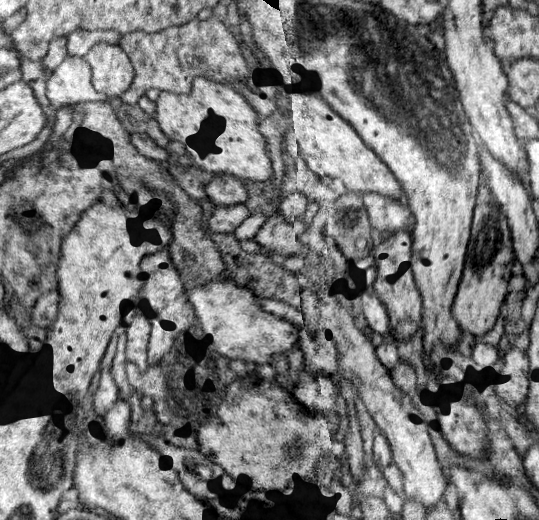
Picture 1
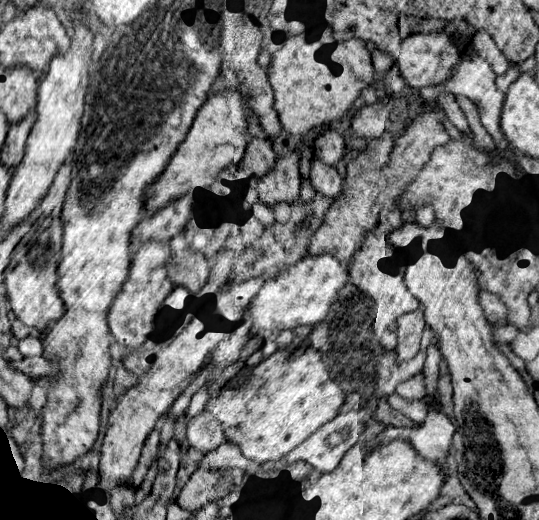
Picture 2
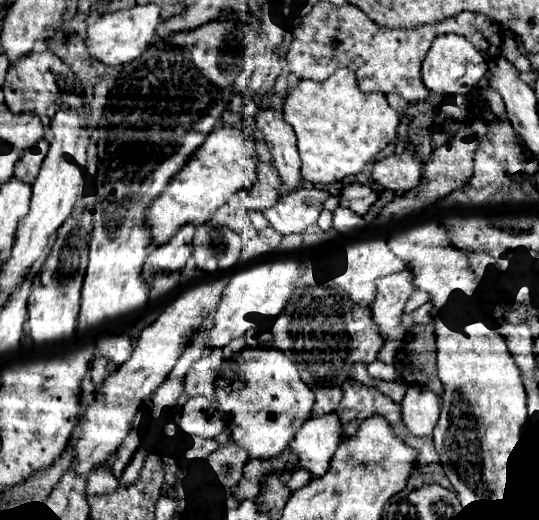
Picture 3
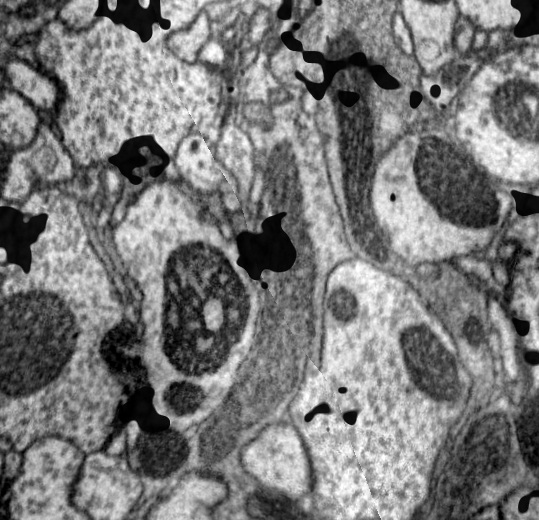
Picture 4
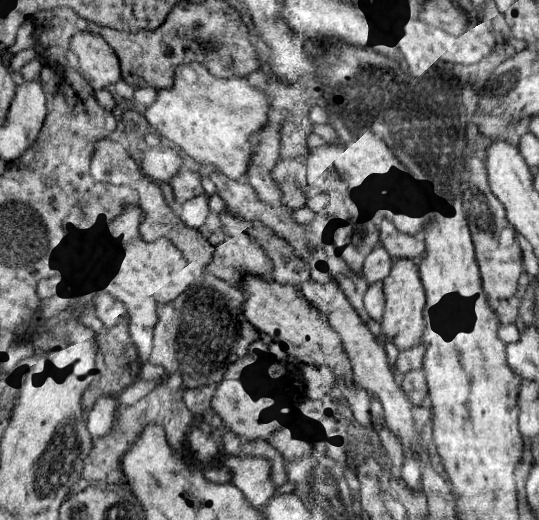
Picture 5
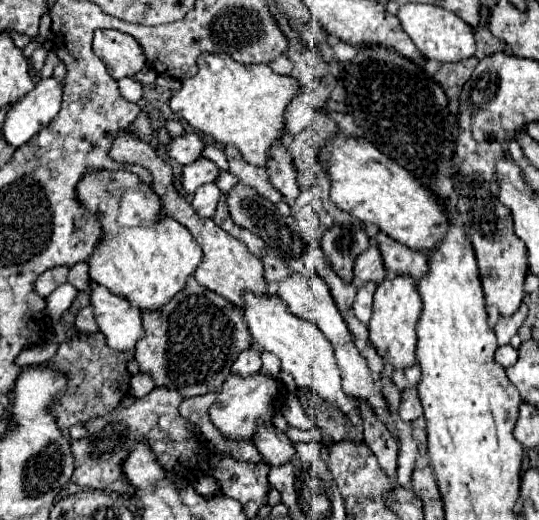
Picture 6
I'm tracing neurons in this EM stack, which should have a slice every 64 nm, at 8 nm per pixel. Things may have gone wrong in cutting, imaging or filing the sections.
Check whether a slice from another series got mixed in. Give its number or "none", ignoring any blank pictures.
4

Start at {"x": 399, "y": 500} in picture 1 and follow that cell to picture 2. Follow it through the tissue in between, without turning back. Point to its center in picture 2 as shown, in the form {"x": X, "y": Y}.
{"x": 145, "y": 488}

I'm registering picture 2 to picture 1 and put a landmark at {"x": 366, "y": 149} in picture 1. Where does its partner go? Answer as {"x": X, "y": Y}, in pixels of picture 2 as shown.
{"x": 186, "y": 144}

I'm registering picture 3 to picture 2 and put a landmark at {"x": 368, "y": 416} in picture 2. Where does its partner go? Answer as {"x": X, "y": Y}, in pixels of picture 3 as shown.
{"x": 347, "y": 383}

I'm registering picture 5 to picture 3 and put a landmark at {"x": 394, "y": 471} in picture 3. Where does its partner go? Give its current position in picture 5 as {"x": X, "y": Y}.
{"x": 130, "y": 475}

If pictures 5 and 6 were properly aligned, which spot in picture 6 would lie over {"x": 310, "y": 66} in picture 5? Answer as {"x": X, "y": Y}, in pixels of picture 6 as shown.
{"x": 321, "y": 53}

